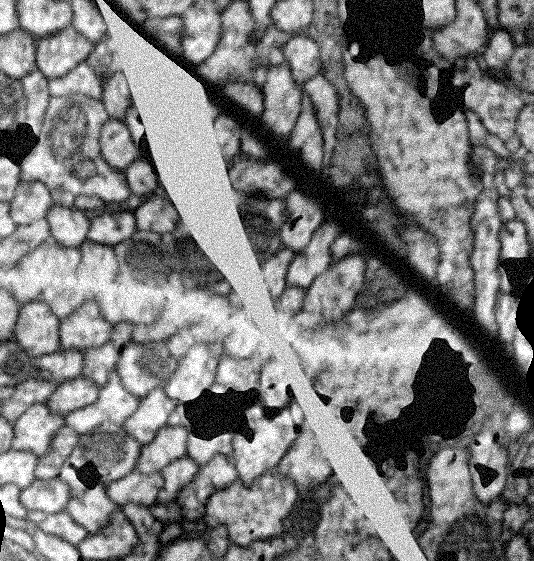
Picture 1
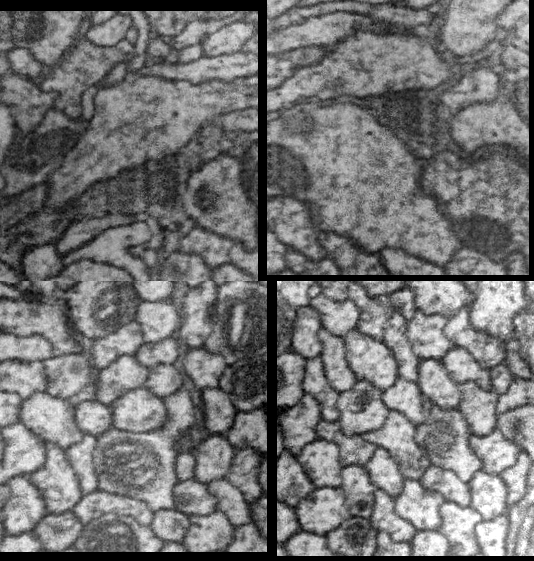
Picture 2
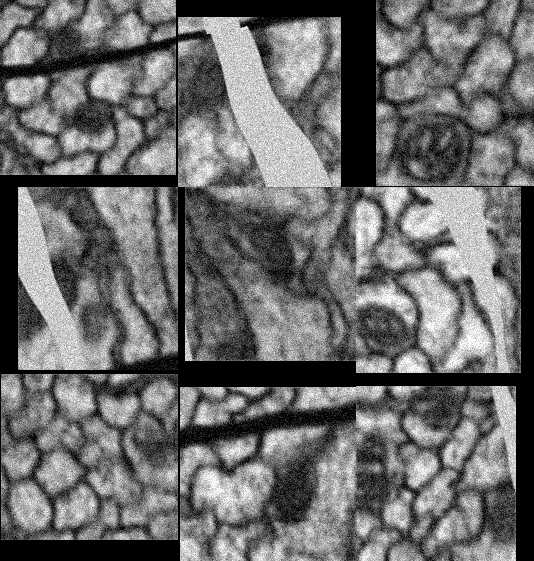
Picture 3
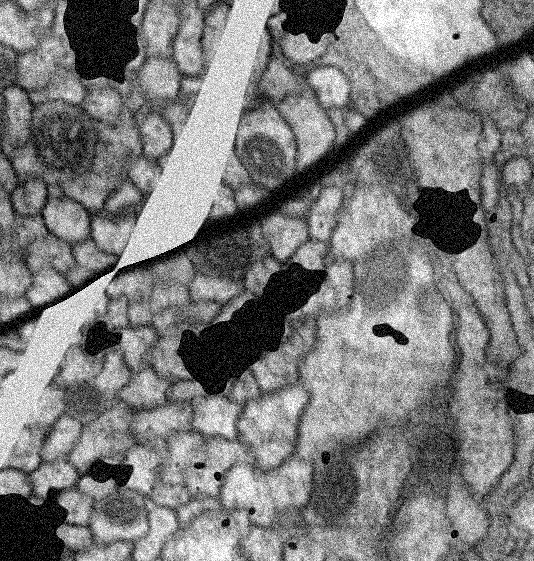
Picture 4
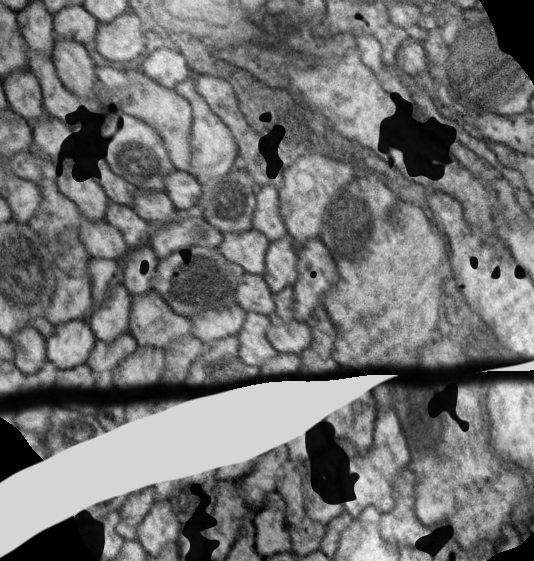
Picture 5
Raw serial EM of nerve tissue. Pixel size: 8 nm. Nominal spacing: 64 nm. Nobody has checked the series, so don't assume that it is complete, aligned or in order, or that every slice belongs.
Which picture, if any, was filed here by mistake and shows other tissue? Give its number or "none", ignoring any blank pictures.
none

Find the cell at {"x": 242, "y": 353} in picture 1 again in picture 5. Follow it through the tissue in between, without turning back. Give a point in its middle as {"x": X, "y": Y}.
{"x": 255, "y": 346}

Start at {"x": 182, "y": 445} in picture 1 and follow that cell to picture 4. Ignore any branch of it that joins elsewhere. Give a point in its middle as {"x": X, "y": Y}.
{"x": 161, "y": 424}

